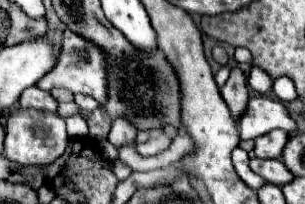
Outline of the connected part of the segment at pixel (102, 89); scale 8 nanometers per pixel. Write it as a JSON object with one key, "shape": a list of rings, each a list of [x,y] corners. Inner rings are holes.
{"shape":[[[66,28],[62,32],[62,48],[60,48],[60,56],[56,66],[38,82],[38,86],[42,90],[52,90],[52,88],[66,88],[74,94],[84,92],[90,94],[98,100],[98,104],[104,108],[104,104],[108,102],[108,58],[104,54],[104,50],[100,46],[96,46],[94,42],[78,36],[76,32],[72,32],[70,28]]]}

